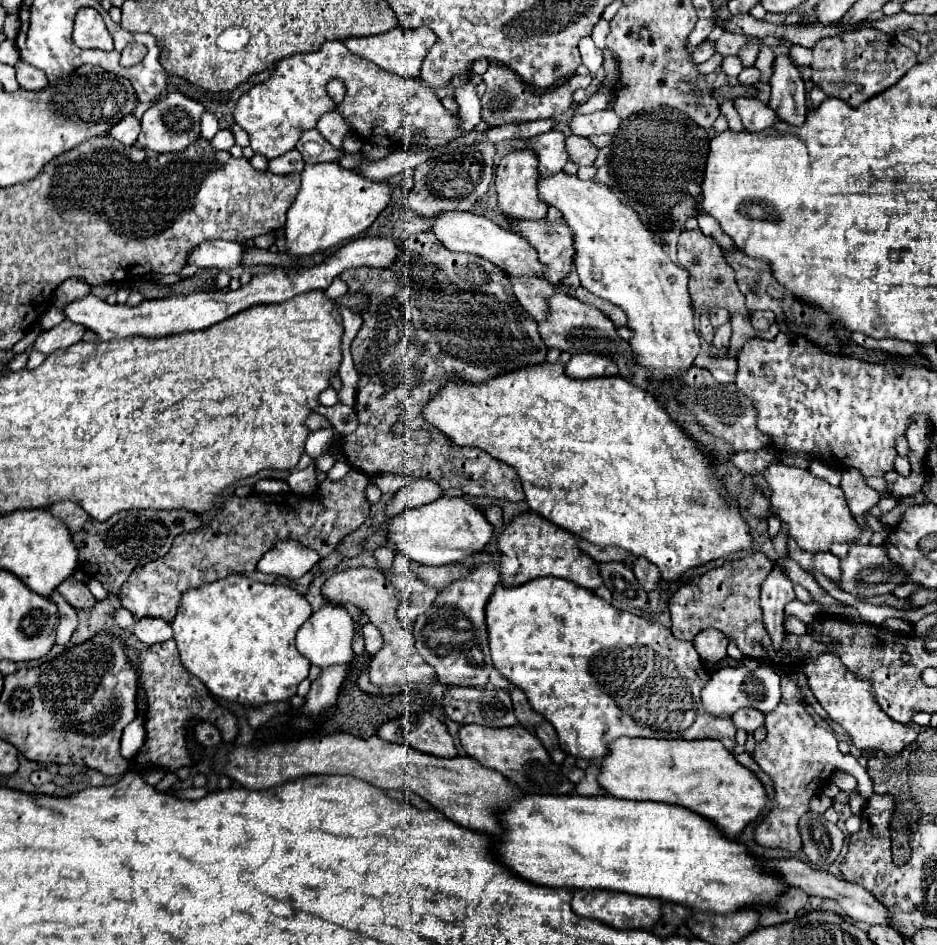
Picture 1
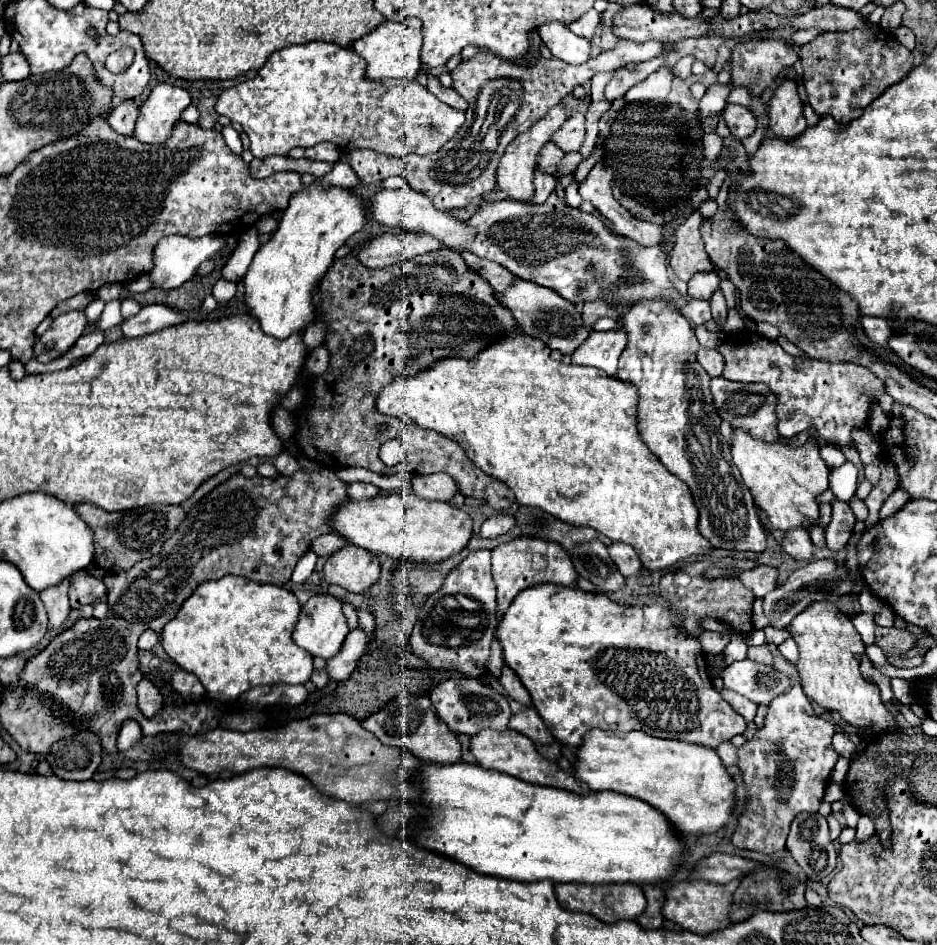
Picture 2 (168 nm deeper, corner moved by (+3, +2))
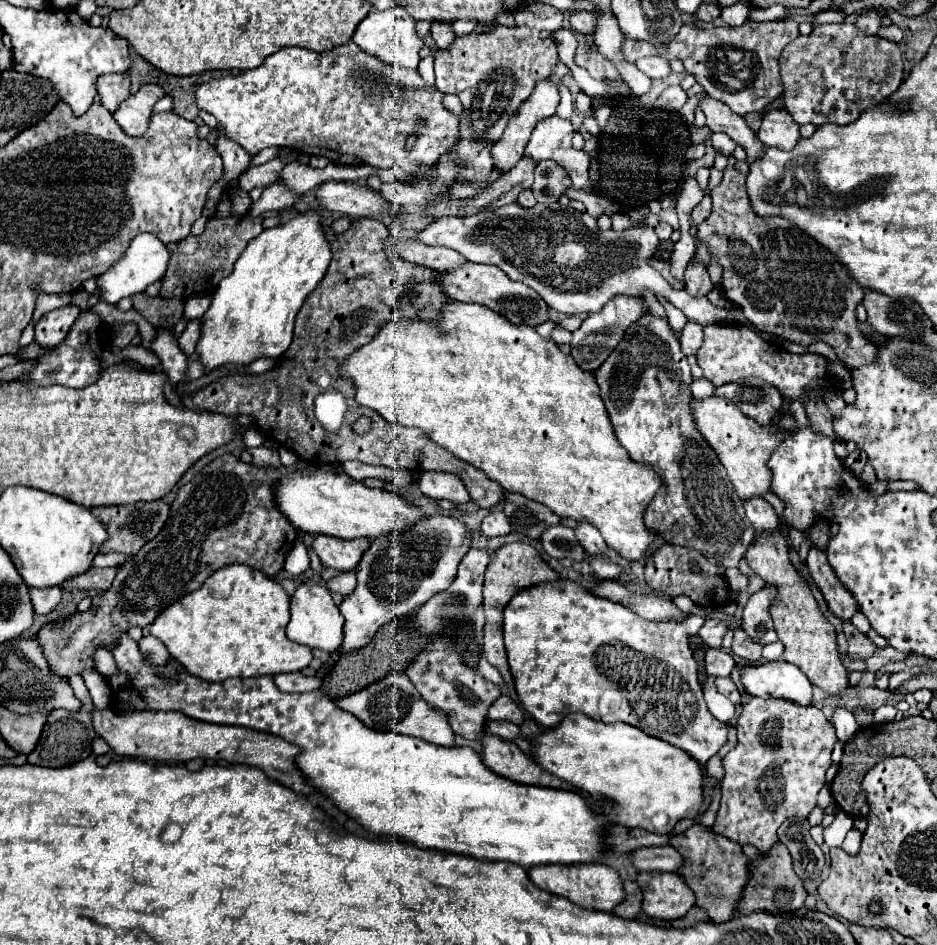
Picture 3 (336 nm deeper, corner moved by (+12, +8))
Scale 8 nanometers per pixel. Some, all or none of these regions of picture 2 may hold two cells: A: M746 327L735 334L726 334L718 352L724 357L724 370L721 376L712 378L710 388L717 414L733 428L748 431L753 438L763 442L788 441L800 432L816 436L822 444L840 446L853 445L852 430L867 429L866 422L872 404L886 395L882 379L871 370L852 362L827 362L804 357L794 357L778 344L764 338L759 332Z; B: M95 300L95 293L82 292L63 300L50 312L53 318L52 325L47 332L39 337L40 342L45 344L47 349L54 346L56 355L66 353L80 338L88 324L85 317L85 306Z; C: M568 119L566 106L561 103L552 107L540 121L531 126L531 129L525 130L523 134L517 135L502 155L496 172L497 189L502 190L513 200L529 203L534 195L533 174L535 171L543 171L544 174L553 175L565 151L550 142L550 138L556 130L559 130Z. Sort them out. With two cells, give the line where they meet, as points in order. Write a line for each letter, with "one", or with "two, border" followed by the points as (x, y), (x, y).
A: two, border (721, 377), (743, 383), (763, 383), (771, 391), (776, 398), (776, 428), (782, 439)
B: two, border (84, 311), (69, 310), (60, 313), (53, 319)
C: two, border (549, 141), (539, 150), (535, 159), (535, 170)

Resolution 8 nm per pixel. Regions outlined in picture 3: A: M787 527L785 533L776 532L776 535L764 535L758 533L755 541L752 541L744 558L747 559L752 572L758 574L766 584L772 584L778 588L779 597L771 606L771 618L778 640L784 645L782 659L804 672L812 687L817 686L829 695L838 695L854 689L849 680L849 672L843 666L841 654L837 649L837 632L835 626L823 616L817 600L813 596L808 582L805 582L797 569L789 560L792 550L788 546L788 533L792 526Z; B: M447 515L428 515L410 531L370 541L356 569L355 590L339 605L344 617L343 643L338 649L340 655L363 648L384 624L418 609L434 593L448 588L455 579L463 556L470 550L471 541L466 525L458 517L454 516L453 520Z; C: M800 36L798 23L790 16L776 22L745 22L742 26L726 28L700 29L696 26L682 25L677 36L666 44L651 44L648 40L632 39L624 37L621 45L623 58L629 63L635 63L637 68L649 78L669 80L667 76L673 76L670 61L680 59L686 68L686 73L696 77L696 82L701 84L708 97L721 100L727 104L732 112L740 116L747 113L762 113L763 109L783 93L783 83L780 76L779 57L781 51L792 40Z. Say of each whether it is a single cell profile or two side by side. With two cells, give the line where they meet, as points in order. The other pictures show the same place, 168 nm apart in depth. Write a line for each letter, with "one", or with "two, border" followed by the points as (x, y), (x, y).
A: one
B: one
C: two, border (669, 61), (666, 58), (655, 55), (642, 57), (633, 62)

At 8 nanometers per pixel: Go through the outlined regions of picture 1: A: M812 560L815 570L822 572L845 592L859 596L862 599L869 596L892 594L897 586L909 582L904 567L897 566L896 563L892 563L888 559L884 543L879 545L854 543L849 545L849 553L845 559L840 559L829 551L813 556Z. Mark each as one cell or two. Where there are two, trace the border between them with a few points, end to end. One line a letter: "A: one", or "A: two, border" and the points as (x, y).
A: two, border (841, 559), (839, 565), (841, 572), (839, 582), (841, 586)

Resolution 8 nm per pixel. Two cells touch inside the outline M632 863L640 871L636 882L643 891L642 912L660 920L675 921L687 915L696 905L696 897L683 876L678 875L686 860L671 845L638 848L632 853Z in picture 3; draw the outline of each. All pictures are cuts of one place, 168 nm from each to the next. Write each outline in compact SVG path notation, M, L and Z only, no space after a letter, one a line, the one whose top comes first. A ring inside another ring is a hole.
M671 845L638 848L631 854L632 863L639 871L679 873L686 862Z
M640 871L636 882L643 891L642 912L649 917L679 920L696 905L693 890L678 873Z

